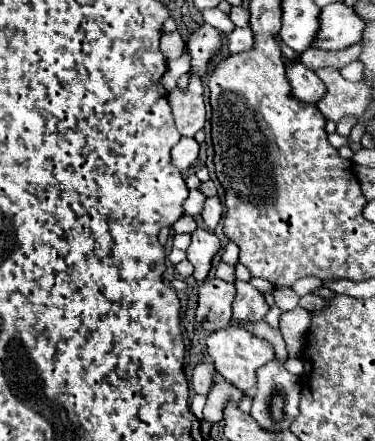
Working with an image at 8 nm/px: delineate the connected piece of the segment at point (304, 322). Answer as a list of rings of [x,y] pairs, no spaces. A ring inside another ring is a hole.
[[[295,307],[293,311],[287,311],[281,315],[281,333],[287,343],[289,357],[297,359],[301,355],[303,337],[311,325],[311,319],[313,319],[313,313],[303,307]]]

